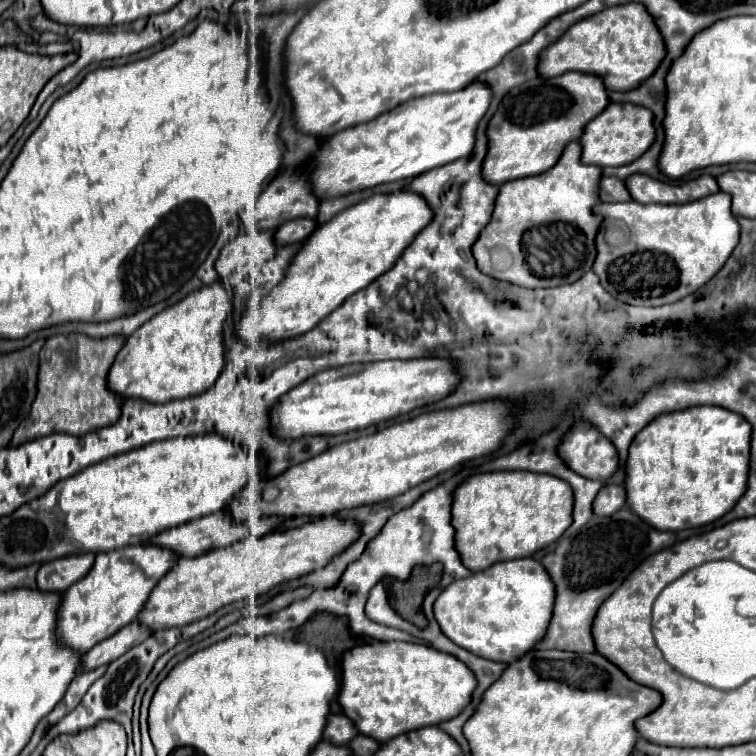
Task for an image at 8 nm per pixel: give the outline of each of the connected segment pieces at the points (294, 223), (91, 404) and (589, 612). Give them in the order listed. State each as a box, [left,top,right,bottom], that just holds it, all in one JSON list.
[[274,218,316,246],[8,334,124,448],[534,506,674,652]]

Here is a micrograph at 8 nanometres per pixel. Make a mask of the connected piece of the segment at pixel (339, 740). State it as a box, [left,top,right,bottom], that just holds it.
[324,714,358,746]

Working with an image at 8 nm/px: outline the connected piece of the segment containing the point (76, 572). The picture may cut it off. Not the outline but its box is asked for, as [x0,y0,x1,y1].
[36,554,94,592]

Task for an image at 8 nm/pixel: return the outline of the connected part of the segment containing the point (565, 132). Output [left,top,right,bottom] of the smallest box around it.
[482,72,608,186]

